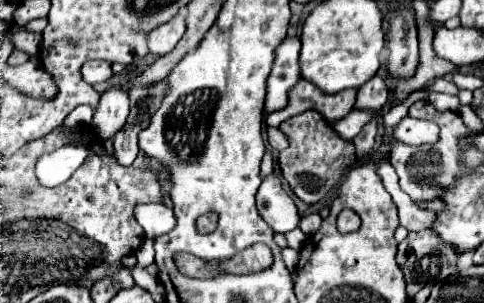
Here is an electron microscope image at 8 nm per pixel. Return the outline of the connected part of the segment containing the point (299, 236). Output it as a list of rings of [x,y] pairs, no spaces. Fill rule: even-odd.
[[[294,229],[294,231],[286,233],[286,241],[288,241],[288,247],[292,247],[292,249],[298,251],[302,247],[302,243],[306,241],[306,235],[300,229]]]

